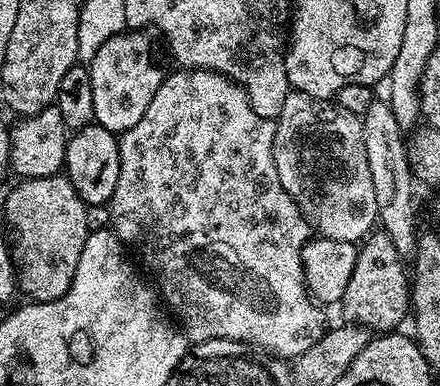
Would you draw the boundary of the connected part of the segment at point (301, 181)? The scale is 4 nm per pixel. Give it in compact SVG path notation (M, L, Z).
M290 90L284 97L284 109L280 109L274 124L274 164L280 177L280 185L284 185L288 197L296 201L300 213L321 238L361 244L366 236L375 230L378 223L376 193L371 185L372 197L366 197L366 177L352 177L350 169L342 169L346 163L332 163L334 159L368 163L363 120L348 113L348 109L338 106L337 102L317 99L308 93Z

